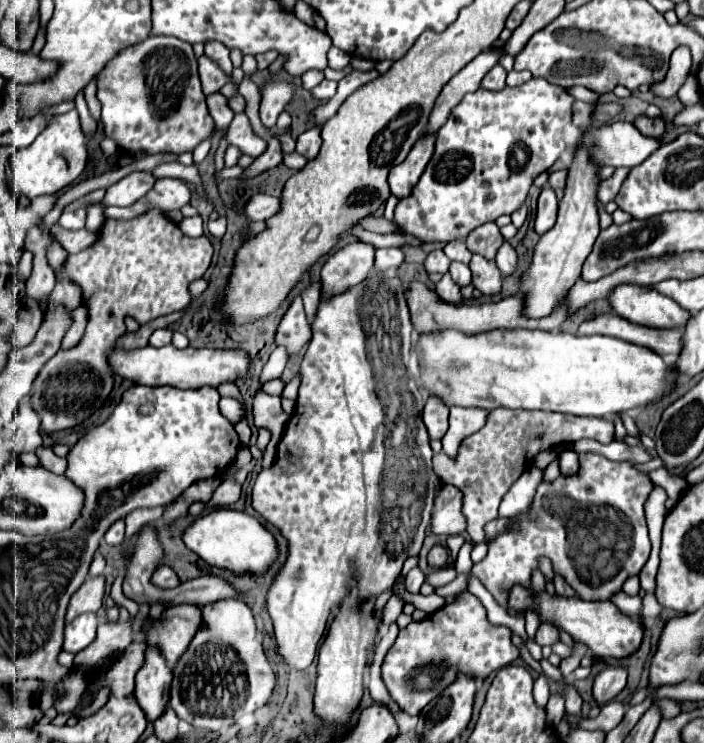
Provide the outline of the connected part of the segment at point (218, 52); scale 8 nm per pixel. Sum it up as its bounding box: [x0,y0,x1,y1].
[205,41,233,73]

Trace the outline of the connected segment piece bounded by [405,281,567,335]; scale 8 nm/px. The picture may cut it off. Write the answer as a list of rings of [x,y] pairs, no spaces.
[[[411,281],[407,291],[407,305],[409,305],[409,313],[411,313],[411,323],[413,329],[417,333],[435,333],[435,331],[445,331],[445,329],[455,329],[461,333],[487,333],[491,329],[517,329],[517,327],[527,327],[527,329],[543,329],[543,331],[553,331],[557,333],[561,329],[561,323],[567,317],[565,311],[565,301],[561,301],[561,305],[557,307],[557,311],[551,317],[545,319],[525,319],[521,317],[521,295],[513,295],[507,299],[501,299],[499,303],[469,303],[469,305],[449,305],[443,303],[425,283],[419,281]]]

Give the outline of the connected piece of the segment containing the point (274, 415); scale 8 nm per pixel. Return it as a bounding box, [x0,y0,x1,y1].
[253,391,289,467]

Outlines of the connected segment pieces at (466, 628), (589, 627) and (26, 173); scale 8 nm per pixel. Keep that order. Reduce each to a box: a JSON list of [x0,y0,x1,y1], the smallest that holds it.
[[381,591,519,715],[509,587,643,659],[11,109,87,199]]

